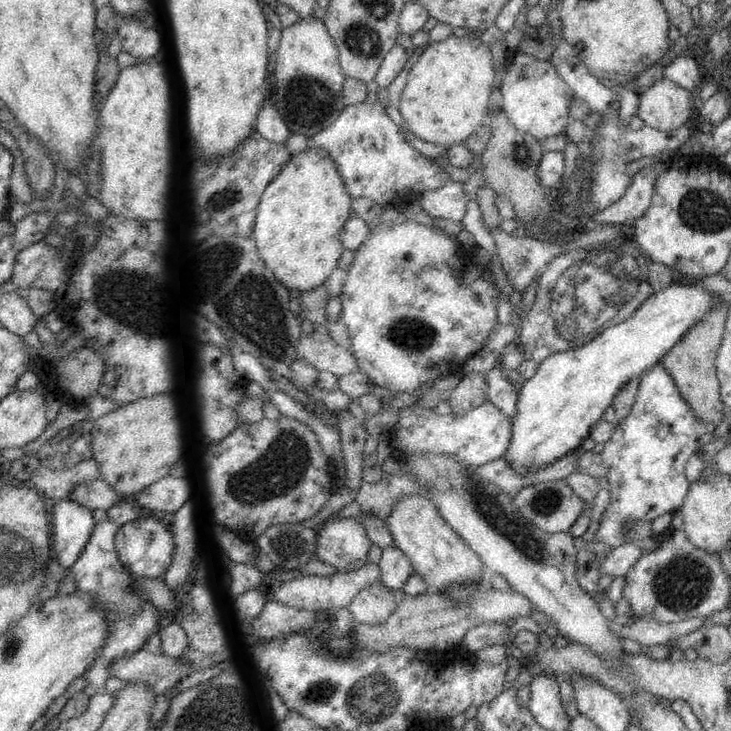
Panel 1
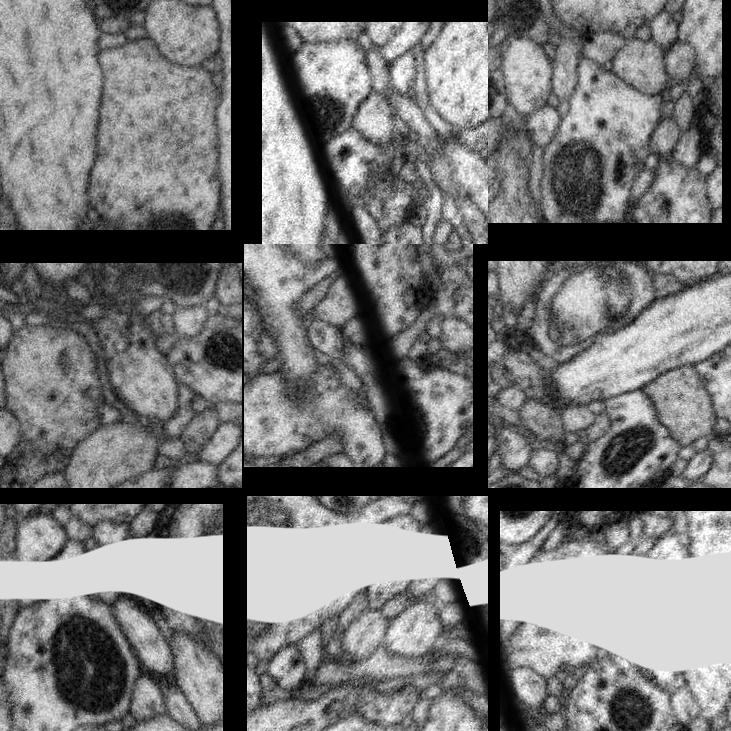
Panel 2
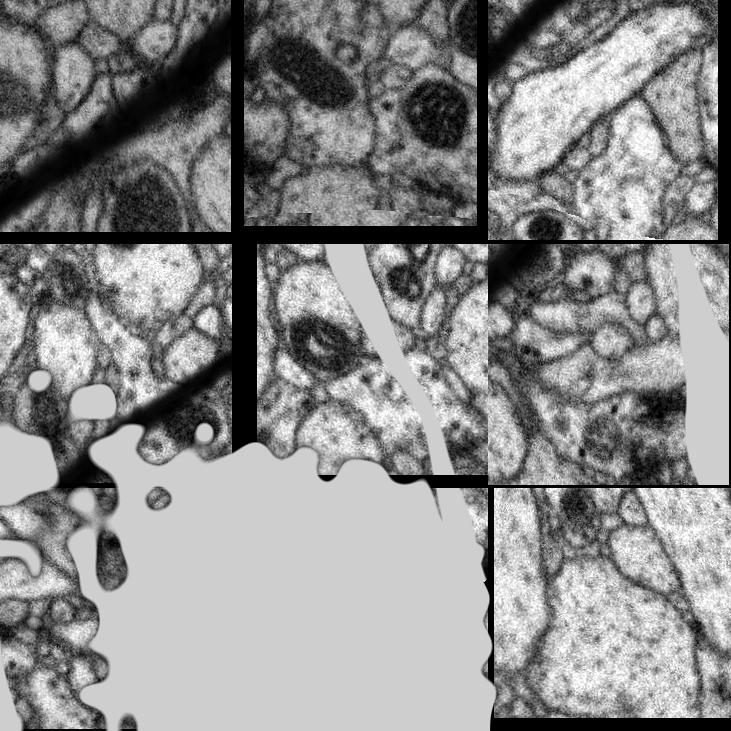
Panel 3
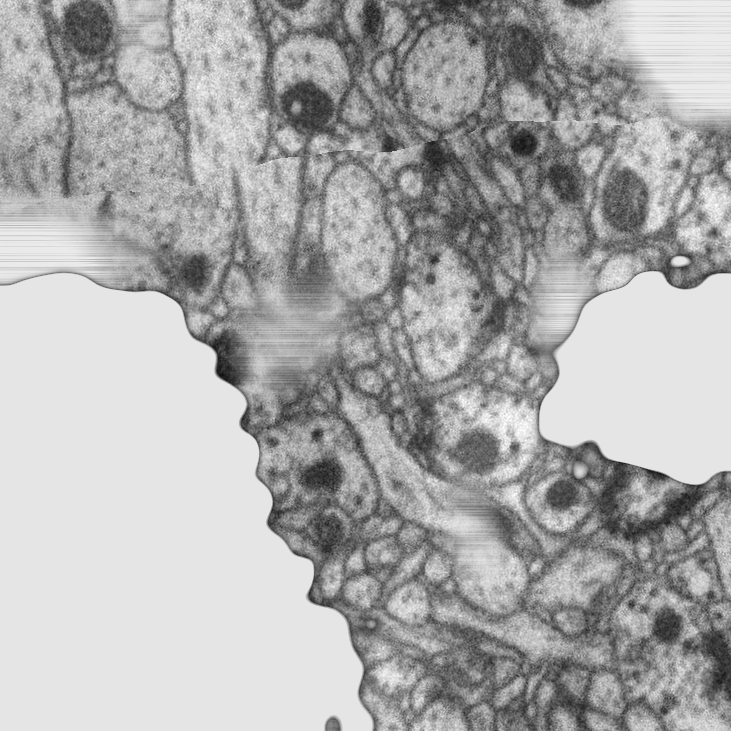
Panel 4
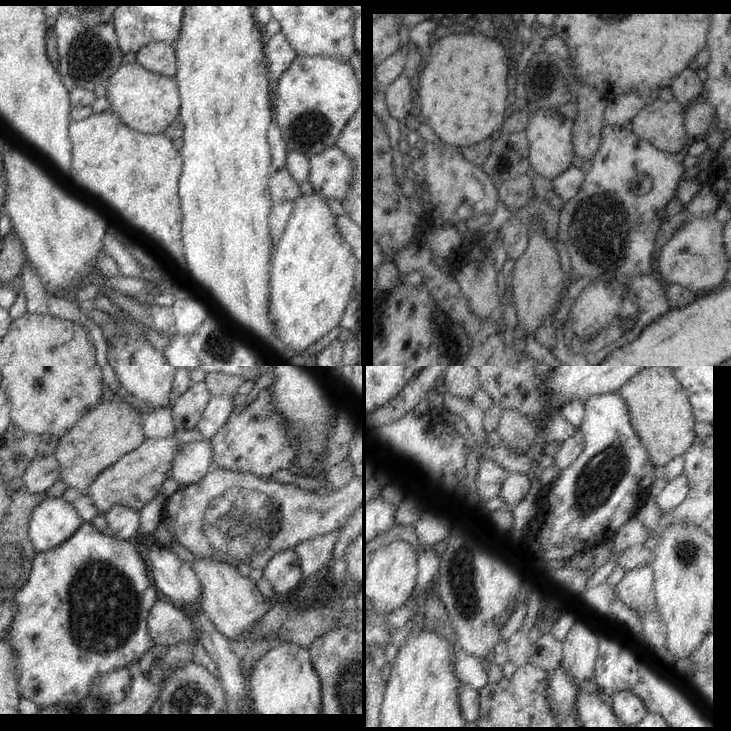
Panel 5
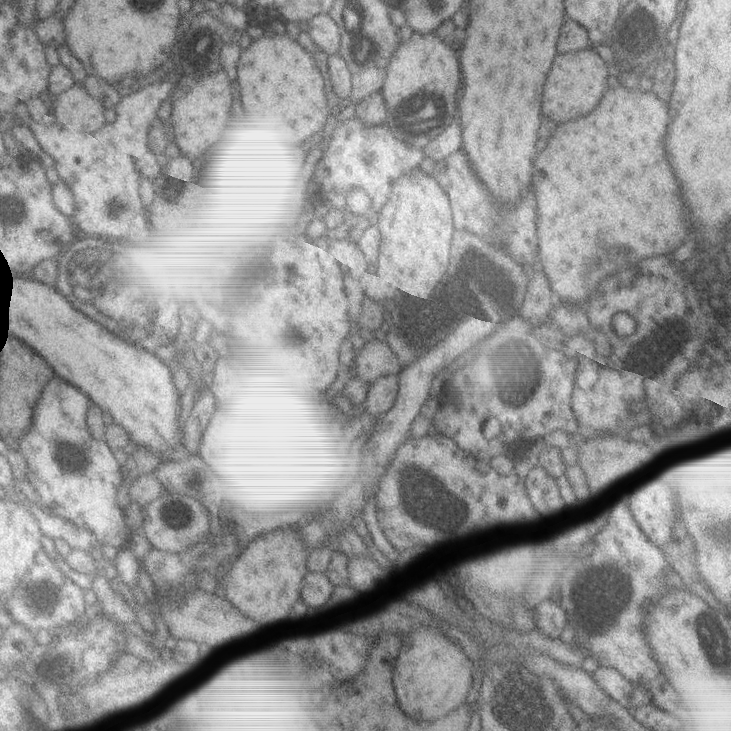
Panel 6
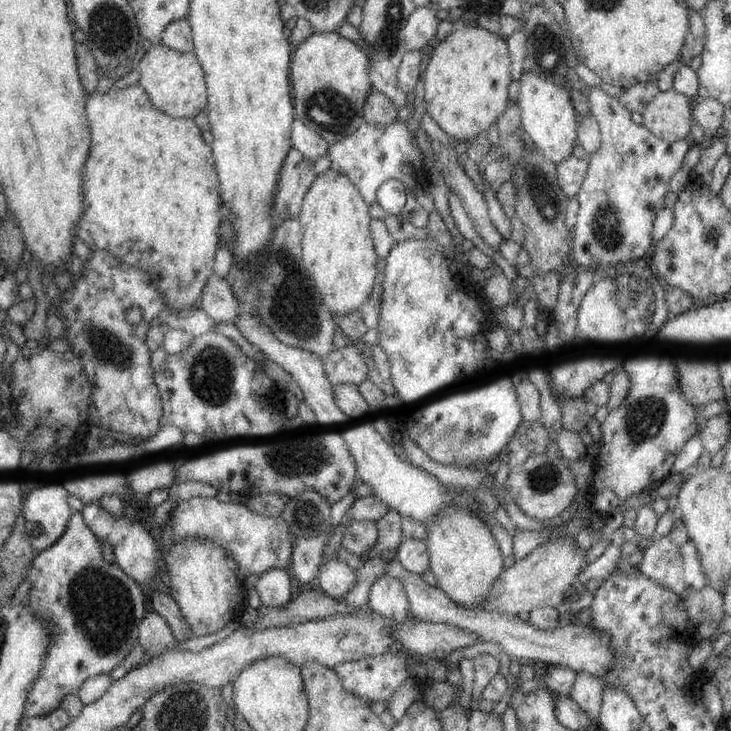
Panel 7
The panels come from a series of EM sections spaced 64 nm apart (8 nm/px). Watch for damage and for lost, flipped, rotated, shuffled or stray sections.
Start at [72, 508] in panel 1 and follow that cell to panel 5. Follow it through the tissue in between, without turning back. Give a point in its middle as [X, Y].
[54, 520]

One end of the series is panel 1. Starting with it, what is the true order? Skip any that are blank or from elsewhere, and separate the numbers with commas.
1, 3, 6, 7, 4, 2, 5

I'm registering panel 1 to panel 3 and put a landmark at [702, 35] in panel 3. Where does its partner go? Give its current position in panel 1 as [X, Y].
[723, 309]

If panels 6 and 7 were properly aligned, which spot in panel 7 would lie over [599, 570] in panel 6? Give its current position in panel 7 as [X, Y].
[102, 580]

